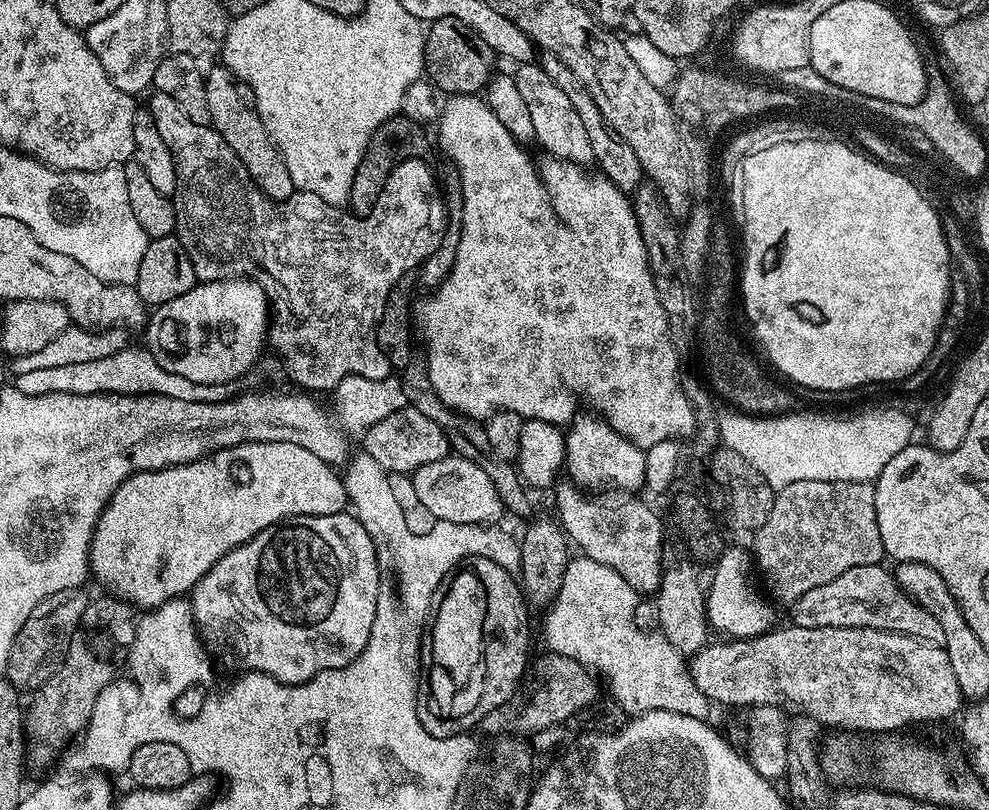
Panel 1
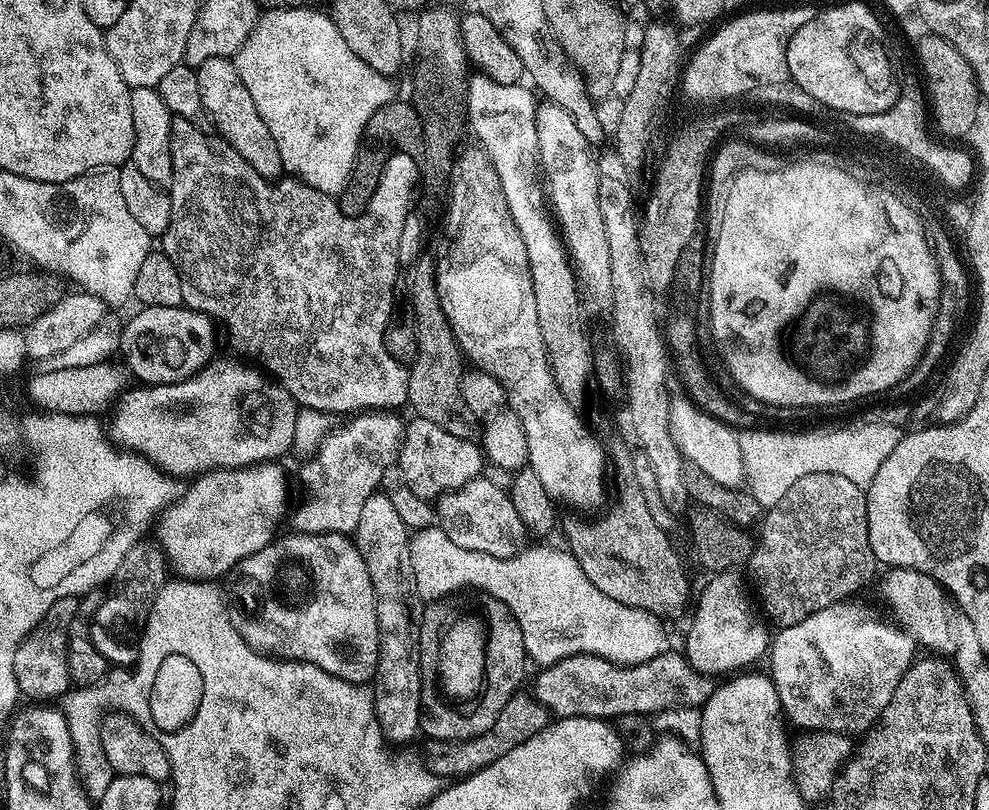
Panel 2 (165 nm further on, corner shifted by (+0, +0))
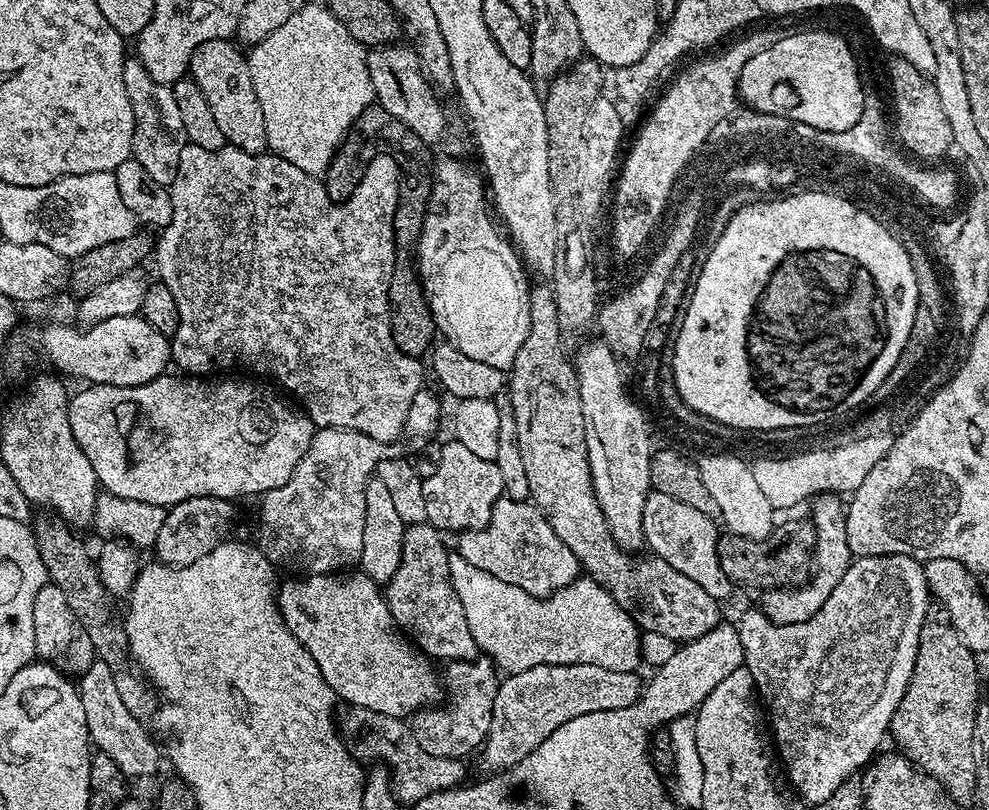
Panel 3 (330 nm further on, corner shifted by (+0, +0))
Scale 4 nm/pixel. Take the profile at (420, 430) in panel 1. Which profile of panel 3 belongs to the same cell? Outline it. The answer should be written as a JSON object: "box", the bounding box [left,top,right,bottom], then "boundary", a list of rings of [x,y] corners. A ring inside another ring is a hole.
{"box":[423,439,504,534],"boundary":[[[456,439],[440,448],[436,469],[423,477],[426,494],[426,521],[444,534],[459,534],[469,528],[484,528],[492,518],[494,506],[504,496],[502,474],[494,460],[478,458]]]}

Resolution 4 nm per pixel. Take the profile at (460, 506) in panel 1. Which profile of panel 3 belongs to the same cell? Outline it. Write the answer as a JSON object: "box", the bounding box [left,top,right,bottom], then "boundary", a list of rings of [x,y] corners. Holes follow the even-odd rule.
{"box":[458,498,582,598],"boundary":[[[501,498],[494,506],[492,518],[484,528],[469,528],[459,533],[458,555],[466,558],[470,566],[510,582],[531,596],[547,598],[581,575],[582,567],[575,554],[558,538],[543,512],[531,502]]]}

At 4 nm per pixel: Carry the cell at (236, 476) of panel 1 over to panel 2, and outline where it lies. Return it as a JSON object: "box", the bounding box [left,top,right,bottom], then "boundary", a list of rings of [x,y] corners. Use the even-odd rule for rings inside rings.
{"box":[158,462,288,582],"boundary":[[[269,462],[251,468],[219,468],[207,472],[193,479],[185,487],[183,498],[164,510],[158,520],[158,542],[171,567],[175,571],[177,568],[181,577],[209,582],[215,581],[215,576],[227,577],[239,560],[258,554],[258,550],[272,543],[280,519],[283,516],[285,519],[284,503],[288,500],[288,480],[280,466],[279,463]]]}

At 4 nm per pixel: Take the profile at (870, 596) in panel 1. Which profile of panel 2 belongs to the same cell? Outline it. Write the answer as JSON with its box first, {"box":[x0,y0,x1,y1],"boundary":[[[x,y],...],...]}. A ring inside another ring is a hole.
{"box":[887,568,958,654],"boundary":[[[893,568],[887,573],[888,596],[897,610],[905,616],[907,627],[932,654],[955,654],[958,650],[958,622],[954,611],[953,601],[943,586],[932,576],[922,574],[918,570],[909,568]],[[912,627],[912,628],[911,628]],[[924,643],[924,644],[923,644]]]}

